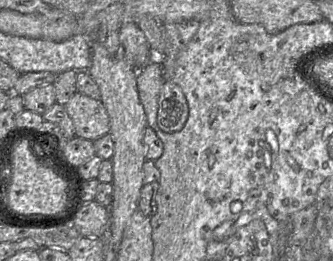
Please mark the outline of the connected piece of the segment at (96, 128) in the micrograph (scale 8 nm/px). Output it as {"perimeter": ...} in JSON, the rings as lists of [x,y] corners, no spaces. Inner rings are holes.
{"perimeter":[[[76,92],[64,106],[77,137],[96,141],[110,133],[110,120],[100,99]]]}

